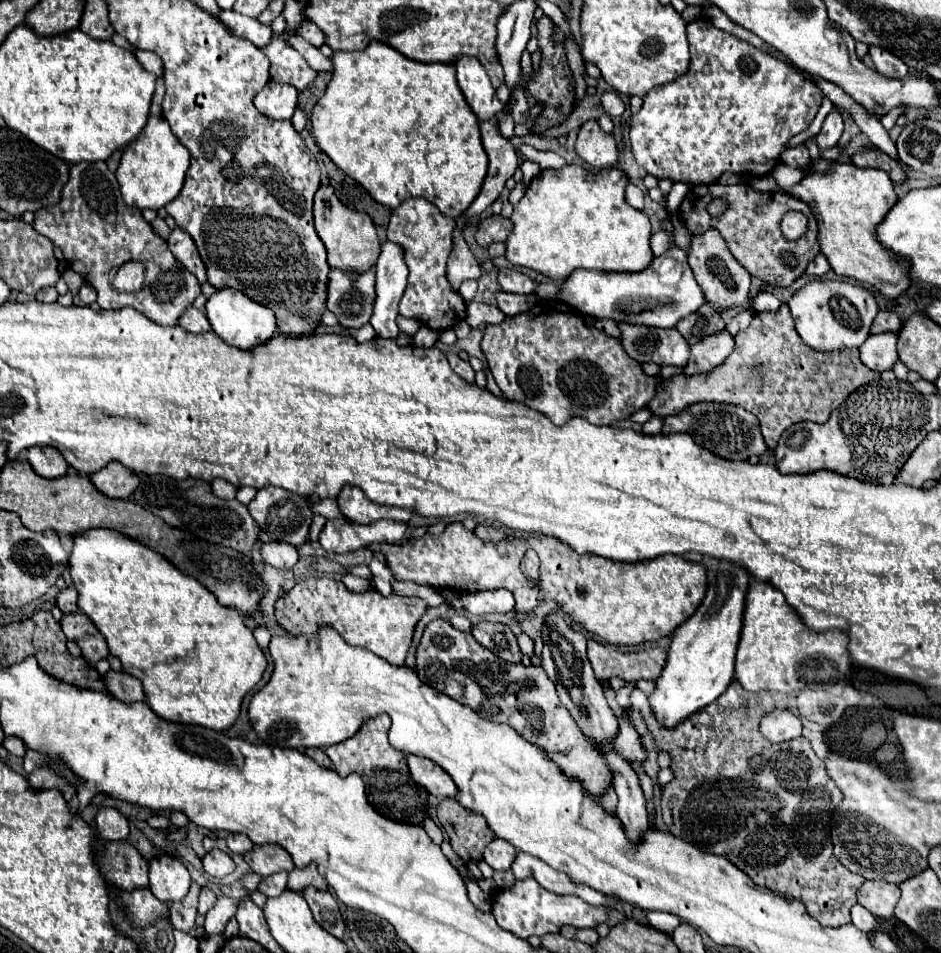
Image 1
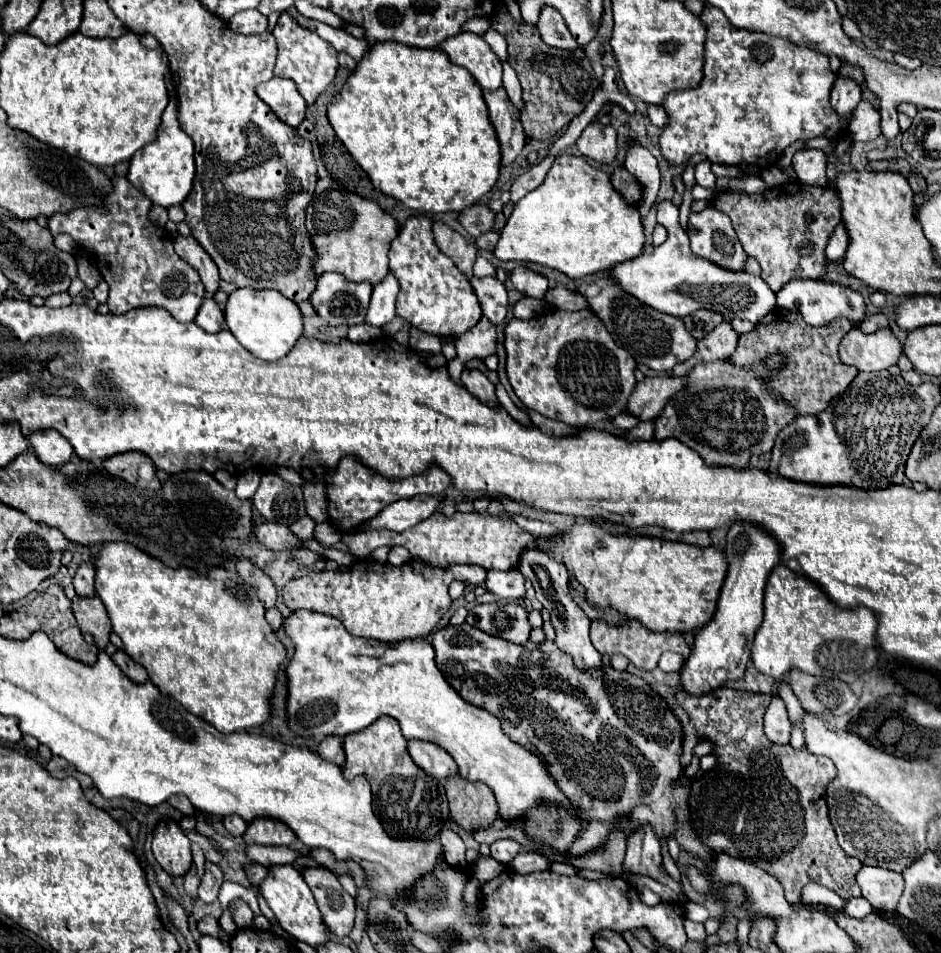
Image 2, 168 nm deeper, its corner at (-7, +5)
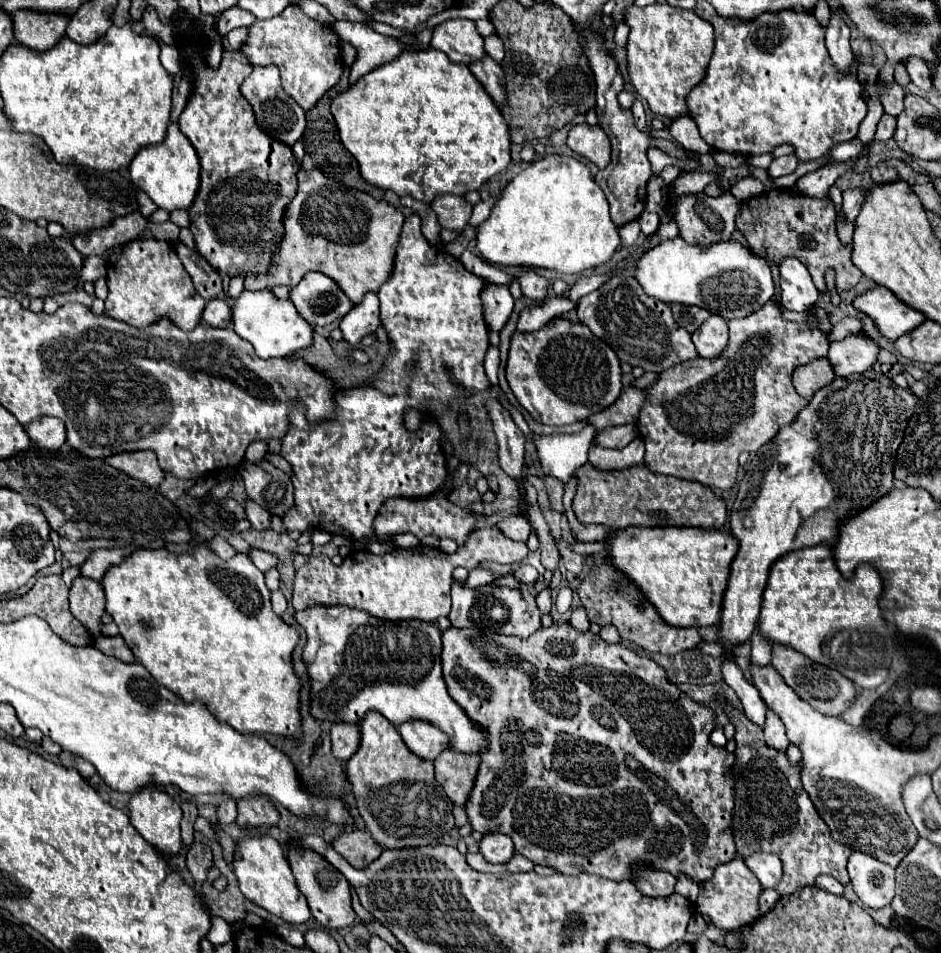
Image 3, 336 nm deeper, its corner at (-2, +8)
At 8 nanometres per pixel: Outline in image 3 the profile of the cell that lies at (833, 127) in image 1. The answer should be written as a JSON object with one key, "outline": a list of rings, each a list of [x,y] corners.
{"outline":[[[832,15],[830,25],[826,29],[826,47],[830,53],[832,65],[836,67],[836,71],[842,71],[842,73],[848,73],[850,67],[854,65],[854,53],[850,49],[848,39],[850,39],[850,29],[840,17]]]}

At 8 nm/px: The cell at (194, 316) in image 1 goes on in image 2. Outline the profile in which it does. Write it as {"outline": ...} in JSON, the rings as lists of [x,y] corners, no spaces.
{"outline":[[[207,296],[203,300],[203,304],[201,304],[199,312],[197,312],[195,324],[201,326],[207,332],[219,332],[223,328],[223,312],[221,312],[221,306],[211,296]]]}

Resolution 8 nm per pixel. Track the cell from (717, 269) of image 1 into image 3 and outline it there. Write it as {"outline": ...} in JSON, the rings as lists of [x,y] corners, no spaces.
{"outline":[[[730,193],[720,197],[698,197],[684,195],[678,199],[674,207],[674,221],[678,223],[680,237],[690,245],[710,245],[716,241],[730,241],[734,233],[734,217],[738,213],[740,201],[736,201]]]}

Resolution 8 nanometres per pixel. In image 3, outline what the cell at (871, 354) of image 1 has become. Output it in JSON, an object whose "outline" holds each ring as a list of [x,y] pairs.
{"outline":[[[856,333],[830,343],[828,361],[834,367],[836,375],[848,377],[872,369],[876,365],[876,357],[880,349],[882,347],[870,335]]]}

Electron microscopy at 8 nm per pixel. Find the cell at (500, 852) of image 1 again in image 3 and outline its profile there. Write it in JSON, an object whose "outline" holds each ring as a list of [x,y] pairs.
{"outline":[[[490,833],[480,841],[480,853],[488,863],[508,863],[514,855],[514,843],[502,833]]]}

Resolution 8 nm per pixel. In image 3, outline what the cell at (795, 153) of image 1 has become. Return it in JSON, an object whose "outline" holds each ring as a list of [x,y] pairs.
{"outline":[[[786,155],[786,157],[778,157],[772,161],[772,165],[768,167],[770,177],[782,177],[782,175],[790,175],[796,171],[796,167],[800,165],[796,155]]]}

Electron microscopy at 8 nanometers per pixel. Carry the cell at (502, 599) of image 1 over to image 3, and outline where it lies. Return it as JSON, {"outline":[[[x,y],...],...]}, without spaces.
{"outline":[[[522,563],[520,567],[516,567],[512,575],[522,585],[530,585],[530,583],[534,583],[538,579],[538,571],[532,565],[526,565],[526,563]]]}

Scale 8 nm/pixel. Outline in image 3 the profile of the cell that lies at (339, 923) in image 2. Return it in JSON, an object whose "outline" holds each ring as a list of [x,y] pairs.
{"outline":[[[300,847],[288,849],[288,861],[296,877],[298,889],[308,899],[308,907],[314,919],[318,921],[318,925],[328,931],[338,931],[338,929],[348,927],[354,921],[356,913],[352,909],[352,893],[350,893],[350,883],[346,881],[346,877],[334,867],[330,867],[326,859],[322,859],[320,855],[314,855],[314,851],[302,851]]]}

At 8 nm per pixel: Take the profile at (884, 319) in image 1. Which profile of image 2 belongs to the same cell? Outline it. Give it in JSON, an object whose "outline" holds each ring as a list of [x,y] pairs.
{"outline":[[[871,314],[859,324],[859,330],[863,330],[863,332],[877,332],[877,330],[887,328],[887,326],[889,326],[889,322],[887,322],[887,318],[883,314]]]}

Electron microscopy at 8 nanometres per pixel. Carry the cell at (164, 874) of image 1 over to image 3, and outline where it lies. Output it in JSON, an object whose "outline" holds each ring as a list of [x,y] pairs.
{"outline":[[[148,787],[132,797],[128,809],[130,823],[150,845],[164,855],[176,855],[180,851],[182,809],[170,795]]]}

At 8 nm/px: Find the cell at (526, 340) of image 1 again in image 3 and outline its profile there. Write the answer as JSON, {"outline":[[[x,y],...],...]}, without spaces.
{"outline":[[[556,317],[538,331],[514,331],[506,379],[518,403],[540,423],[568,425],[610,407],[622,389],[620,359],[580,321]]]}

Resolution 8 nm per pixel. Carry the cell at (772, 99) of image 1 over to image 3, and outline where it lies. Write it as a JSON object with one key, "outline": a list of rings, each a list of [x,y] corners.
{"outline":[[[698,1],[694,11],[698,17],[712,23],[716,45],[706,77],[688,93],[686,105],[702,139],[712,149],[740,155],[762,155],[782,143],[792,143],[800,161],[812,161],[826,155],[832,145],[856,137],[858,125],[866,115],[862,83],[856,79],[856,67],[846,75],[834,71],[824,45],[824,29],[820,29],[814,15],[780,11],[766,13],[762,19],[754,19],[754,23],[734,23],[718,19],[718,13],[710,3]]]}

